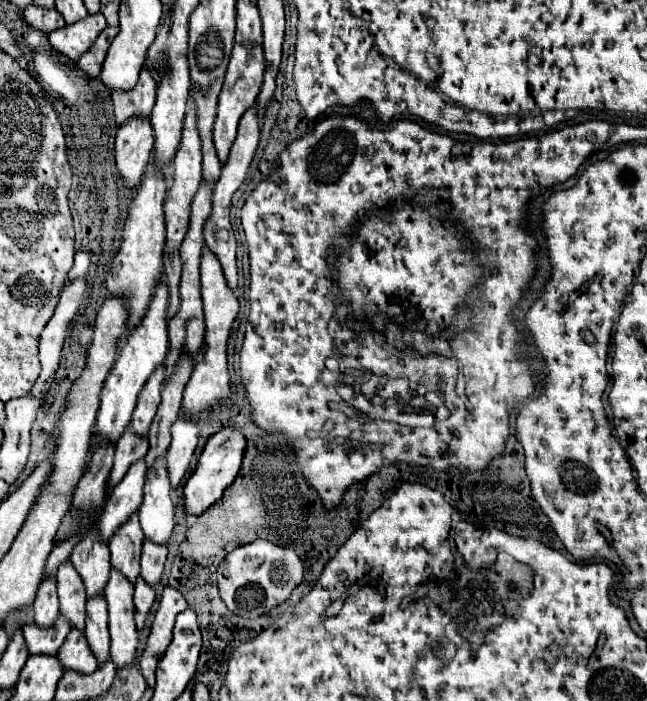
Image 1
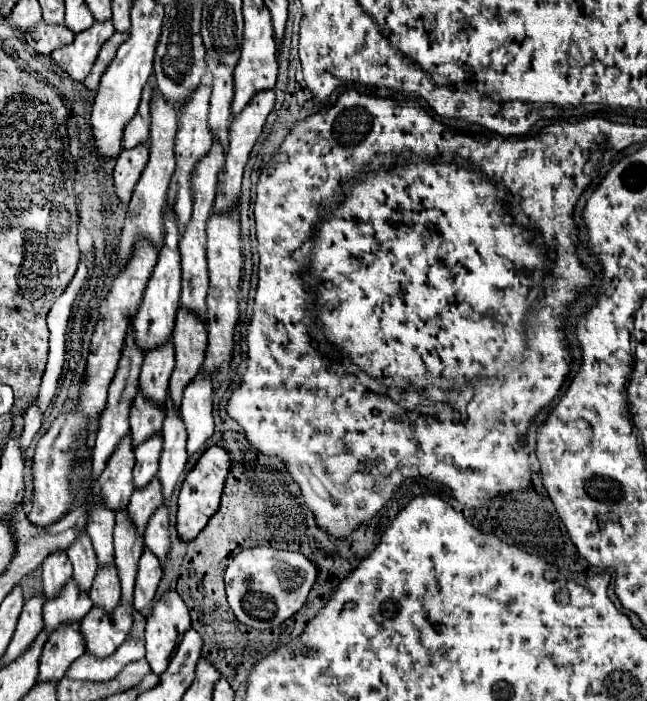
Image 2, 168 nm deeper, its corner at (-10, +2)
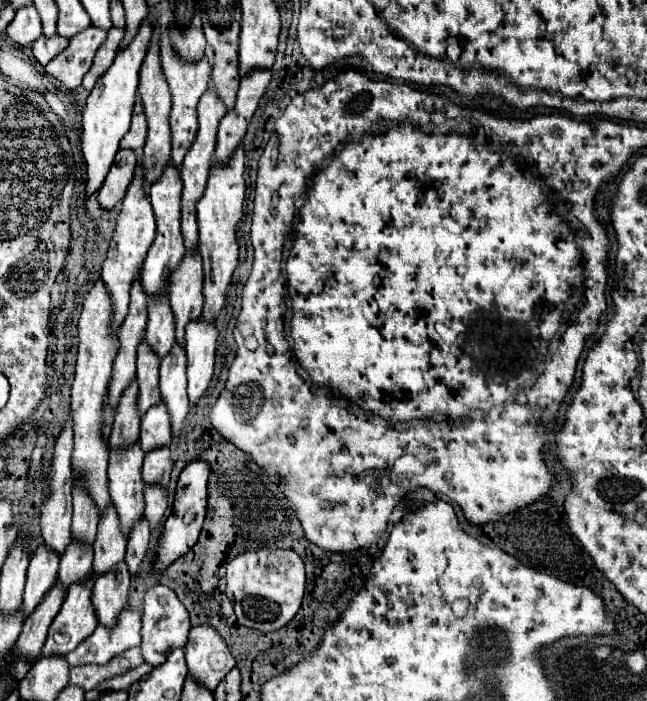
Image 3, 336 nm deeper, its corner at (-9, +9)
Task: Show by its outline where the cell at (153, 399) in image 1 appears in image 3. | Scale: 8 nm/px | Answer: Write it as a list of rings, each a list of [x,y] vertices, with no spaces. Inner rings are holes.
[[[165,297],[159,301],[149,301],[145,341],[161,359],[169,353],[169,349],[175,343],[175,319],[171,313],[169,301]]]

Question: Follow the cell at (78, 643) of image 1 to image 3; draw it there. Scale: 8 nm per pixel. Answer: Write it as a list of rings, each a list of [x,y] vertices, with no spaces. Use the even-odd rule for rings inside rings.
[[[125,563],[117,565],[109,573],[95,579],[91,601],[93,601],[99,625],[107,629],[113,629],[117,625],[119,611],[127,607],[129,585],[131,585],[131,575]]]

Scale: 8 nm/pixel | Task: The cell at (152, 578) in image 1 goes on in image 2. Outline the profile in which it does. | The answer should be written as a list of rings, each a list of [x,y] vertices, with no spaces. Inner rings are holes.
[[[158,506],[148,520],[144,530],[146,546],[158,556],[160,562],[166,562],[166,554],[170,548],[170,532],[168,532],[168,508]]]

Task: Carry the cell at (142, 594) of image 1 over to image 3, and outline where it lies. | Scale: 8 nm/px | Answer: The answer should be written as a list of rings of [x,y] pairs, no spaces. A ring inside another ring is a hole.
[[[139,521],[127,539],[125,563],[127,563],[131,575],[135,575],[139,571],[139,567],[145,559],[147,547],[149,547],[149,525],[147,525],[147,521]]]

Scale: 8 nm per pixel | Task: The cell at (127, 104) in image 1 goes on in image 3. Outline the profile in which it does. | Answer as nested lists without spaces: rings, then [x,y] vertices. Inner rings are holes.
[[[137,97],[135,109],[133,109],[133,121],[131,121],[127,135],[121,139],[121,149],[139,151],[145,145],[145,137],[147,137],[147,121],[145,121],[145,115],[143,115],[143,103]]]

